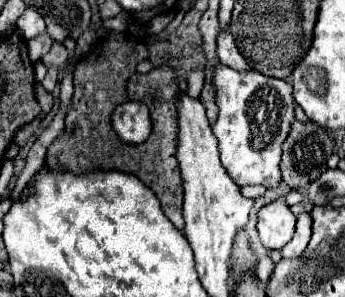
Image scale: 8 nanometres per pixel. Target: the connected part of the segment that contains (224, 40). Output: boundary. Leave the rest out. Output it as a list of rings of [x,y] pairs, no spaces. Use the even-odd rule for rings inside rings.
[[[224,31],[218,35],[218,57],[224,65],[228,65],[230,69],[234,71],[240,71],[240,73],[246,73],[246,71],[252,71],[252,67],[246,63],[246,59],[240,55],[230,31]]]

